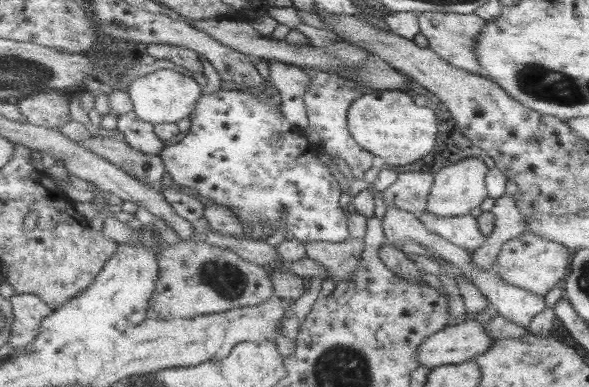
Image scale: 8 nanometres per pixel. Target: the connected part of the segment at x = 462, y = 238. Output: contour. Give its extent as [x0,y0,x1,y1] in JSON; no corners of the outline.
[420,211,486,251]

